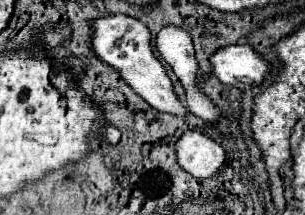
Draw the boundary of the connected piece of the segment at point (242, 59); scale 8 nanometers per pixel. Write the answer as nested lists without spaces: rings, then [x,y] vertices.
[[[247,44],[223,46],[209,58],[213,74],[225,84],[239,90],[259,86],[269,66]]]

